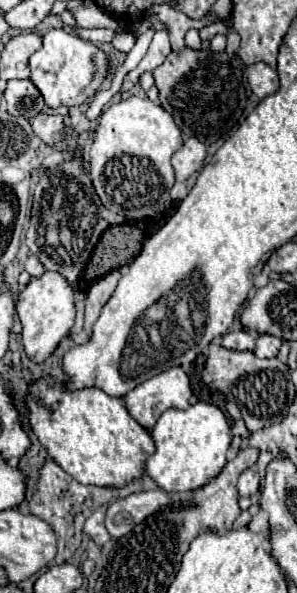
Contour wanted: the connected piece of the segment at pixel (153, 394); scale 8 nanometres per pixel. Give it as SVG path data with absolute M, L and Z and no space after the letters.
M173 367L137 385L123 397L123 401L131 417L151 431L163 411L171 407L187 409L189 397L189 377L181 367Z

